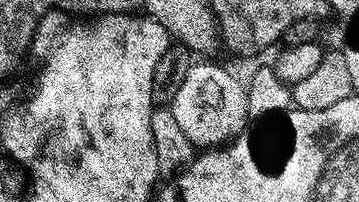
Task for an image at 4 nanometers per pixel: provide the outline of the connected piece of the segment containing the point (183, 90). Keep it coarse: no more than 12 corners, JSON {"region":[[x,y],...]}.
{"region":[[193,62],[171,110],[201,150],[228,145],[250,119],[246,85]]}

